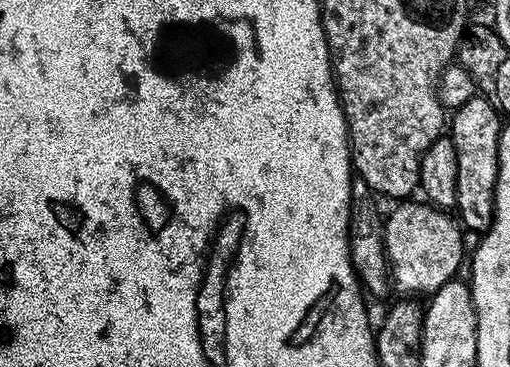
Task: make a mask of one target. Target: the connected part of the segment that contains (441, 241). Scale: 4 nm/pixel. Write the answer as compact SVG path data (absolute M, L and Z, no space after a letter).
M398 203L394 210L391 211L390 217L388 213L388 220L385 222L384 225L384 236L386 239L386 259L388 262L388 268L390 271L390 275L392 278L392 285L395 290L398 289L400 292L399 294L402 295L422 295L418 293L426 293L426 295L433 295L434 292L441 287L444 283L448 283L449 281L455 280L456 274L454 273L457 271L458 268L463 268L464 265L464 257L462 261L462 233L464 234L464 229L461 224L447 210L439 209L429 203L421 203L422 205L406 205L410 203Z

